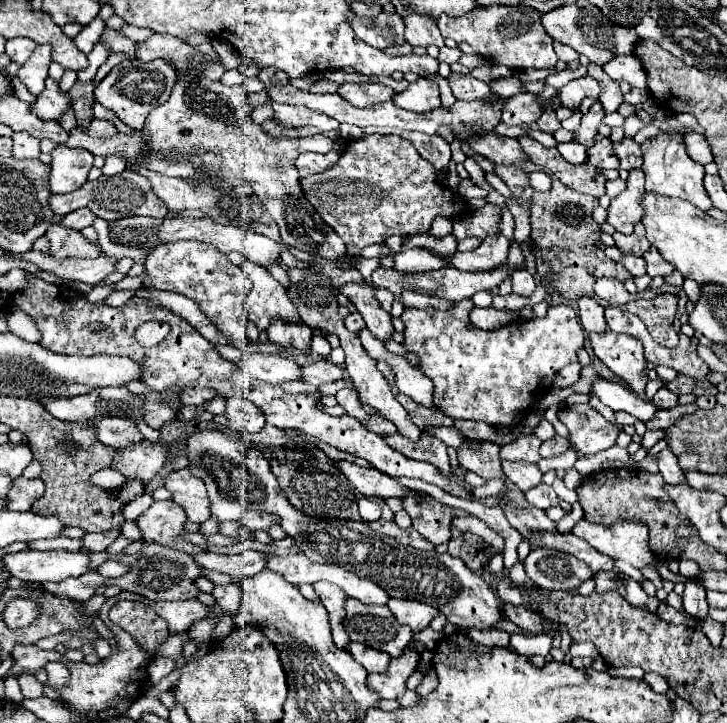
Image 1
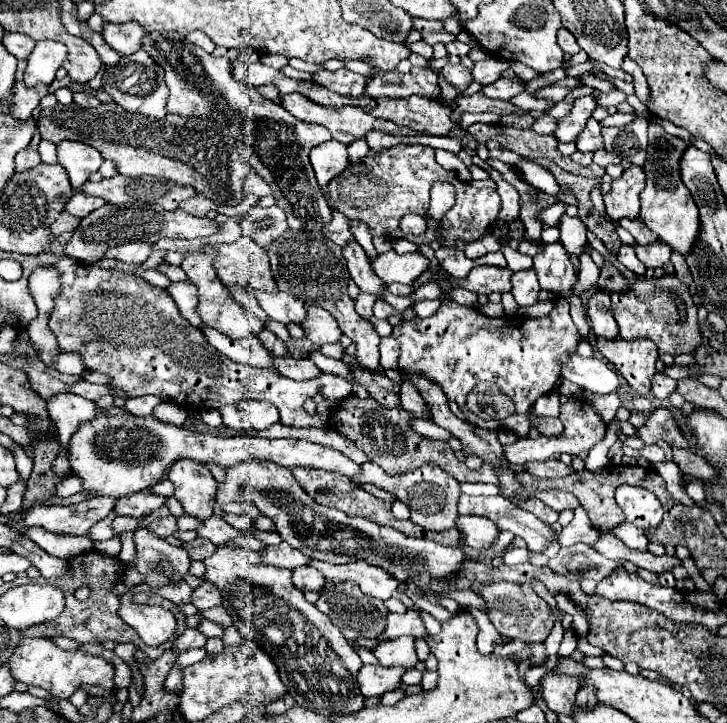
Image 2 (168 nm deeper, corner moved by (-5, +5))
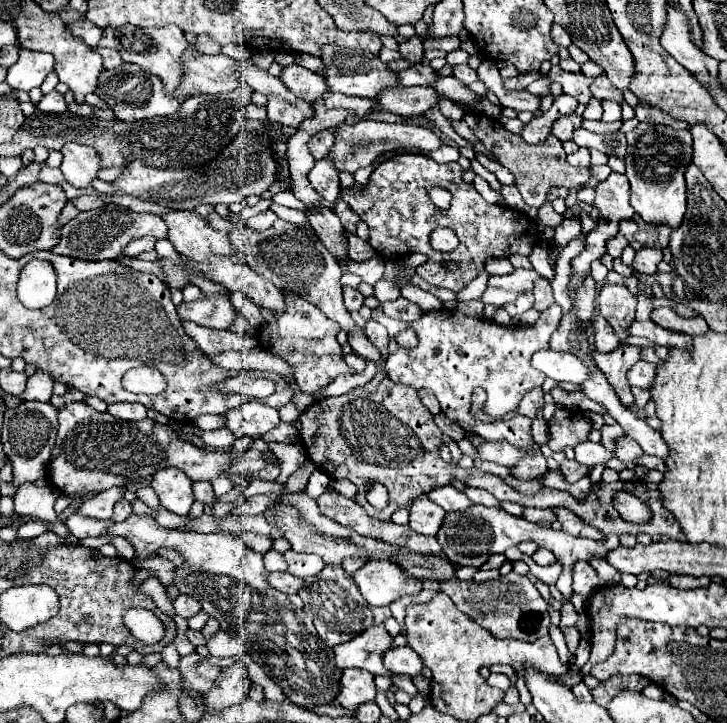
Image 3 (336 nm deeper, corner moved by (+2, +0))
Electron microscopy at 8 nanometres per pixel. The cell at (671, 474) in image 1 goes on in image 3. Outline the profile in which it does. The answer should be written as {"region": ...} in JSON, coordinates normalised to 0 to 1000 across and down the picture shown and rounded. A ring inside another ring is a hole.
{"region":[[[857,603],[857,606],[849,606],[846,609],[846,633],[865,642],[865,639],[873,639],[873,633],[882,628],[884,622],[876,617],[876,611],[865,603]]]}

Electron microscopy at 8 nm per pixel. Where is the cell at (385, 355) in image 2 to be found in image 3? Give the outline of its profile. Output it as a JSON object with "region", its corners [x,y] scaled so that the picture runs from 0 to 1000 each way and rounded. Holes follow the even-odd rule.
{"region":[[[505,443],[499,456],[502,456],[502,465],[510,470],[510,476],[524,487],[524,498],[530,501],[532,498],[532,476],[535,476],[535,465],[532,465],[530,451],[524,451],[516,443]]]}

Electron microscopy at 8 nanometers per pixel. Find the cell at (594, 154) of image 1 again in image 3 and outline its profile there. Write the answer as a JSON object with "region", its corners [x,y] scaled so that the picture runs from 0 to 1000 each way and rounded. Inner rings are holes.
{"region":[[[777,158],[777,160],[772,160],[772,163],[761,172],[758,185],[761,185],[761,188],[766,188],[772,196],[785,194],[788,180],[799,174],[799,166],[802,166],[802,163],[799,163],[799,160],[794,160],[794,158]]]}

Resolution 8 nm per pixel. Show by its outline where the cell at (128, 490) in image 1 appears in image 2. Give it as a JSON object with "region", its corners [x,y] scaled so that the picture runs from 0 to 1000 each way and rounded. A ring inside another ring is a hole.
{"region":[[[127,687],[107,698],[50,698],[30,707],[33,729],[61,729],[77,740],[118,740],[121,732],[140,721],[157,701],[160,687]]]}

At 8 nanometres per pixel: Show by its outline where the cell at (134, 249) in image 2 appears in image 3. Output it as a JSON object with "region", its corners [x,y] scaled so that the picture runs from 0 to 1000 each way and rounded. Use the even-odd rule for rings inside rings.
{"region":[[[199,326],[199,329],[188,329],[183,335],[177,335],[177,340],[172,340],[172,354],[177,357],[186,357],[191,354],[194,349],[202,349],[202,346],[210,346],[213,343],[213,329],[210,326]]]}

